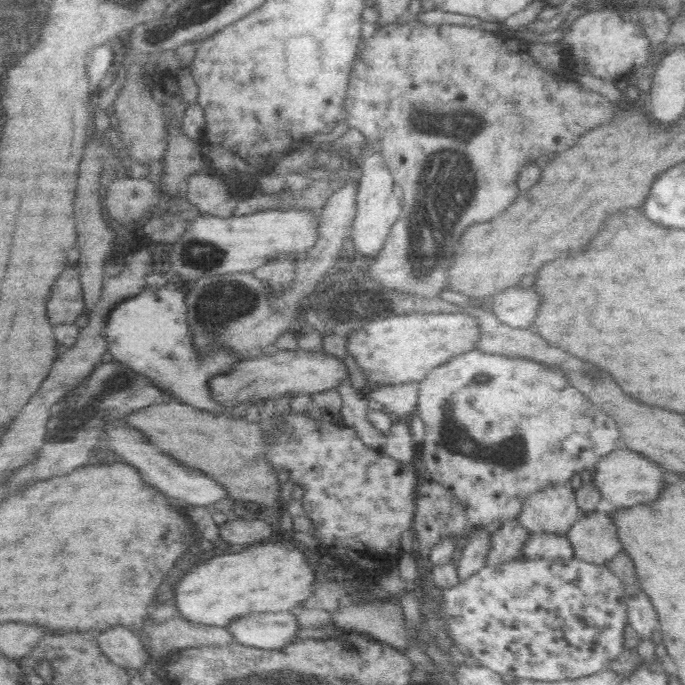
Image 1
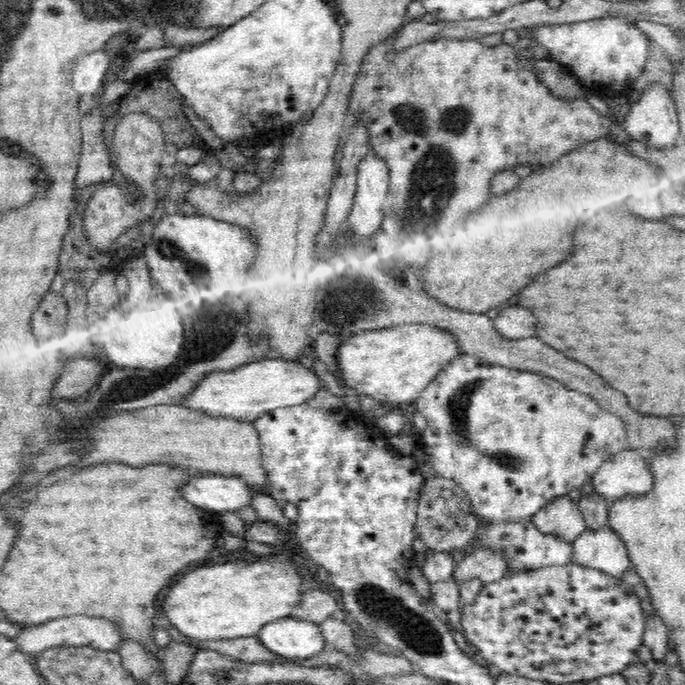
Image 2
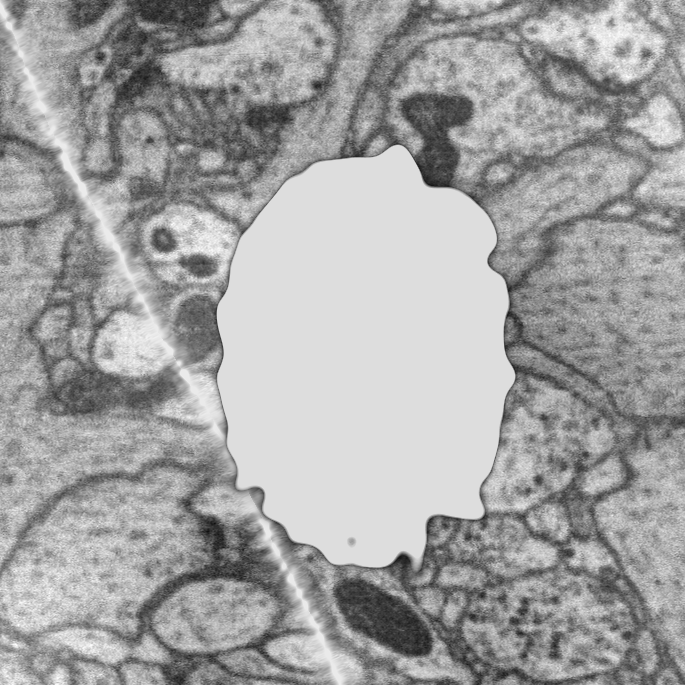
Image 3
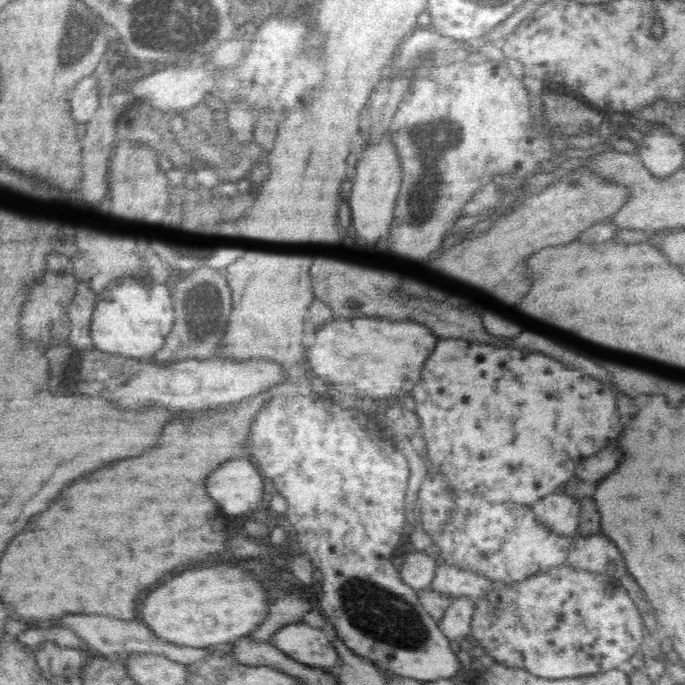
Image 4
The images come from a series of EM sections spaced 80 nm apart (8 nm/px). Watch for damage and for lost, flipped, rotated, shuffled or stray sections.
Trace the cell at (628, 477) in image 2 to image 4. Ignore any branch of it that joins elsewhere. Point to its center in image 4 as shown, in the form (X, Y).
(591, 472)

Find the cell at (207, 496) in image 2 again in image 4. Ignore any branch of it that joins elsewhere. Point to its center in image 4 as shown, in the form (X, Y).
(238, 487)

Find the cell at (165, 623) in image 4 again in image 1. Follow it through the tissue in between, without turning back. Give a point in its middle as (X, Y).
(271, 577)

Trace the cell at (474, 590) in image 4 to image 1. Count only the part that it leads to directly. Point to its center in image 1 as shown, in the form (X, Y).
(507, 543)

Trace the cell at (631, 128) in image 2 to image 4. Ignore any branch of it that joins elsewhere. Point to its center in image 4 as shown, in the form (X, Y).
(664, 156)

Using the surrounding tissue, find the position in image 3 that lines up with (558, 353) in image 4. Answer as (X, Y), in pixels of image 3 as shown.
(550, 372)

